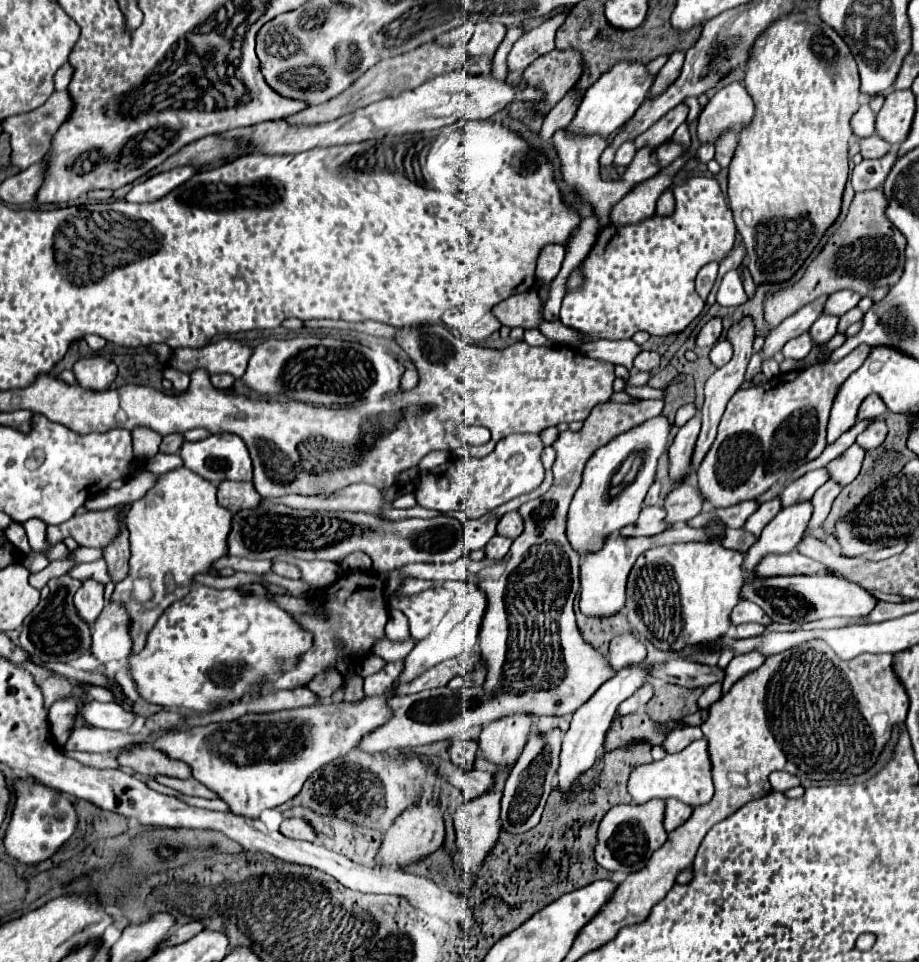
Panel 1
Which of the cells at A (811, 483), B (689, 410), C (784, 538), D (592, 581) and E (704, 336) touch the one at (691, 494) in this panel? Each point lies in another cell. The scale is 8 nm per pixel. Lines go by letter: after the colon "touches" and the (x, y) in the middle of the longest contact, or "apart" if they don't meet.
A: apart
B: apart
C: apart
D: touches (678, 522)
E: apart

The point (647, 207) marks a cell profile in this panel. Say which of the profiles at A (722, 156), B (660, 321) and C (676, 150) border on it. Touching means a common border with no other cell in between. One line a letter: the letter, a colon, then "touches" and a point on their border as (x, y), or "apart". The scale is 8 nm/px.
A: apart
B: touches (632, 223)
C: touches (674, 158)

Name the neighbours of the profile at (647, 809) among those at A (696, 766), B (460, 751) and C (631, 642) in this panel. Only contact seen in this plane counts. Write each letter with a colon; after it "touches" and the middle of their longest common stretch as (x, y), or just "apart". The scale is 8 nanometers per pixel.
A: touches (649, 801)
B: apart
C: apart

